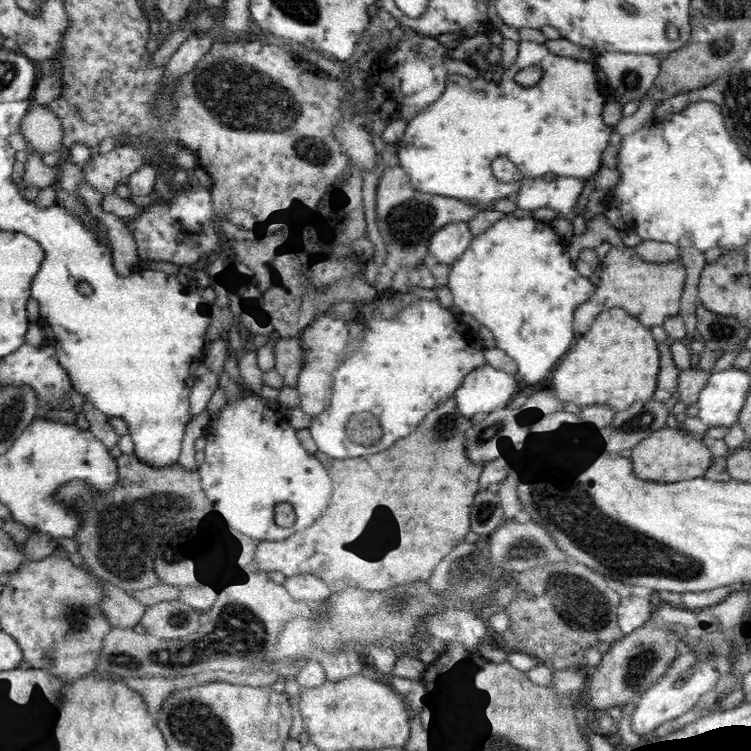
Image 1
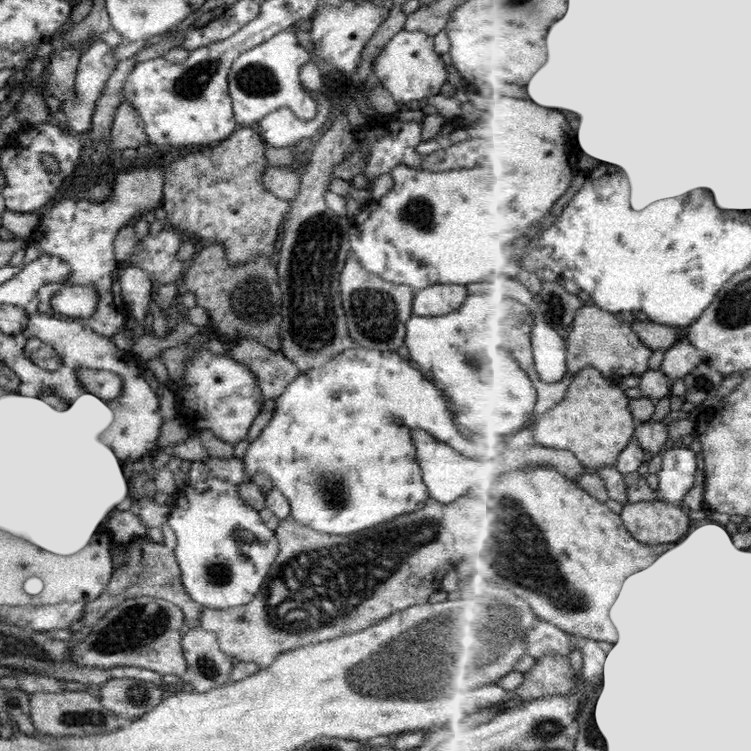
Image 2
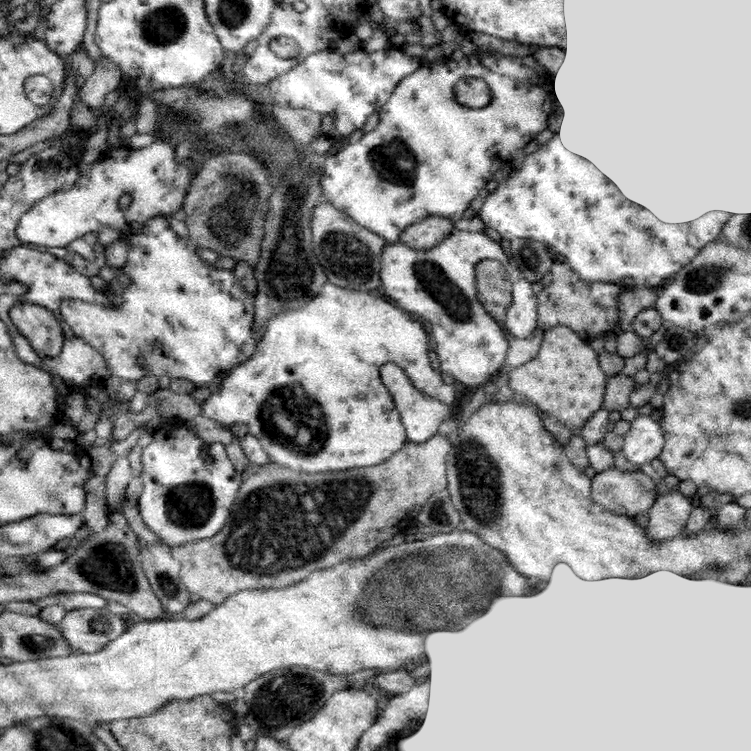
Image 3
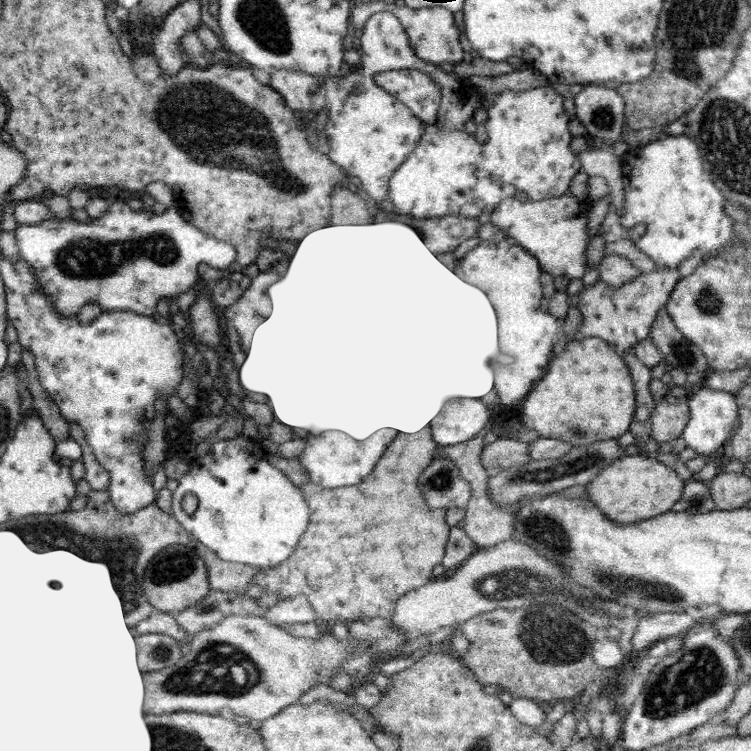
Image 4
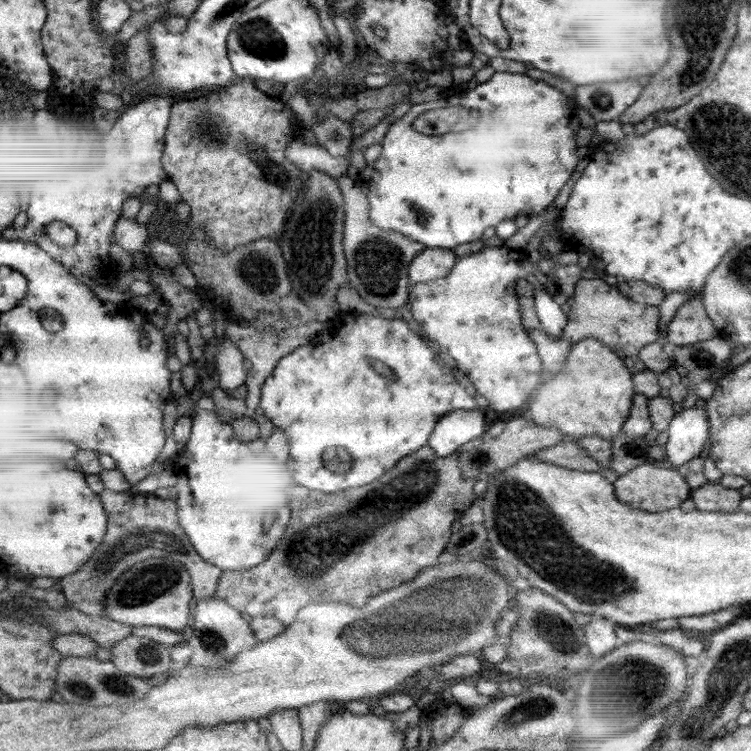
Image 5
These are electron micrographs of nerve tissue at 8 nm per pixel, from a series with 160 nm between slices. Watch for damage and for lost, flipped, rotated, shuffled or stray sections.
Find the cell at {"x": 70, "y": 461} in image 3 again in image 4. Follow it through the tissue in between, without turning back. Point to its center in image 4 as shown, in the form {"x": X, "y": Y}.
{"x": 28, "y": 481}

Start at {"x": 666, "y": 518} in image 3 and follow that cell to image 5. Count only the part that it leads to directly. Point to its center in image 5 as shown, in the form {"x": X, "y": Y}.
{"x": 713, "y": 497}

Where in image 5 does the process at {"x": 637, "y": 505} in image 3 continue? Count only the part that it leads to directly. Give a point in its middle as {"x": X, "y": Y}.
{"x": 651, "y": 487}

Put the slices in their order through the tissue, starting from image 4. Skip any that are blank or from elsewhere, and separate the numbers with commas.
4, 1, 5, 2, 3

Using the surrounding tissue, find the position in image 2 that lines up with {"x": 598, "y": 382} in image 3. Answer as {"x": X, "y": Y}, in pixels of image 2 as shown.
{"x": 625, "y": 423}

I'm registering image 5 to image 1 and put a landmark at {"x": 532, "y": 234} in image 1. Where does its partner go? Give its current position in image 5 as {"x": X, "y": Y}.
{"x": 505, "y": 265}

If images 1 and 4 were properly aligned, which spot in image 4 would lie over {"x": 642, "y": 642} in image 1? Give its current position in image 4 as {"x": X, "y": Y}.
{"x": 618, "y": 672}

